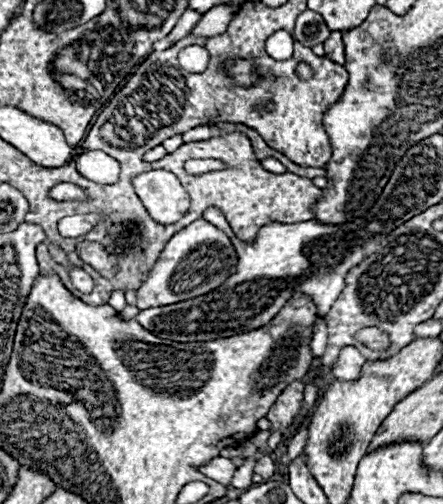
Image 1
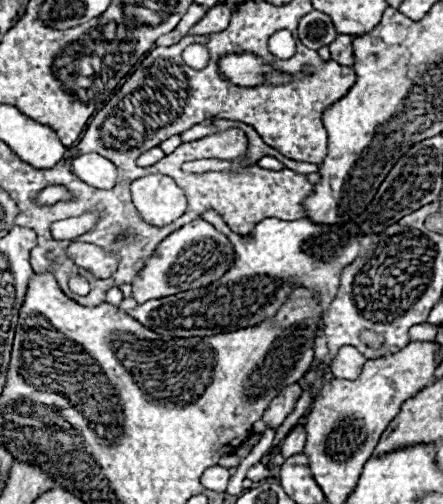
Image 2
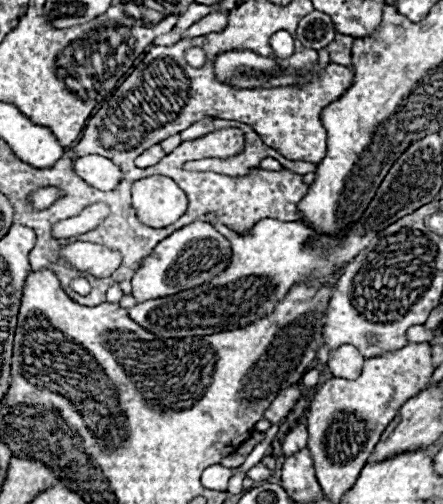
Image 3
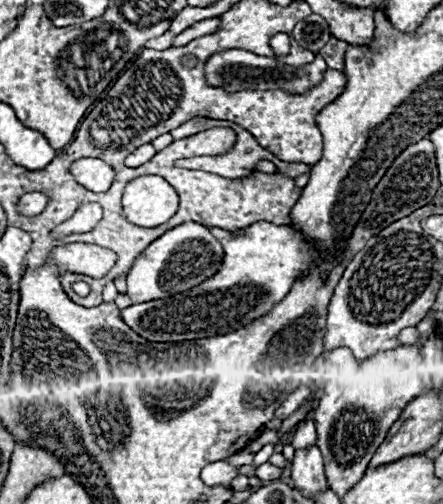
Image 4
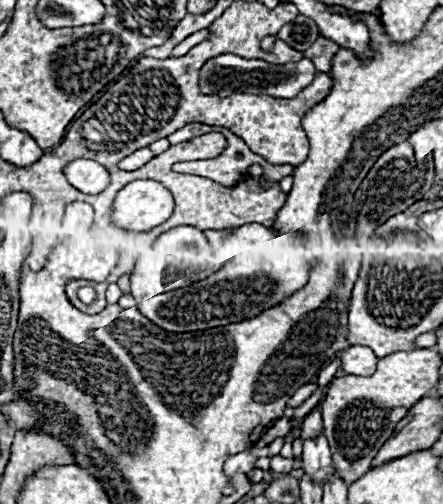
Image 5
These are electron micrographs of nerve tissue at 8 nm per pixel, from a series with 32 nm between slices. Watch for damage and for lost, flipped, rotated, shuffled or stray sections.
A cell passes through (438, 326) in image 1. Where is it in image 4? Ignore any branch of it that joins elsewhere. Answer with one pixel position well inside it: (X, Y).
(410, 337)

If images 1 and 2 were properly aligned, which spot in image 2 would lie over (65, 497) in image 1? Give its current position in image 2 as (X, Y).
(62, 498)

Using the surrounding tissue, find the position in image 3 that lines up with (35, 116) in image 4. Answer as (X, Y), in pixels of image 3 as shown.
(39, 114)

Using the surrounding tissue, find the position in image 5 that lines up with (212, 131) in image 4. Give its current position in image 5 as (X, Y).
(207, 136)

